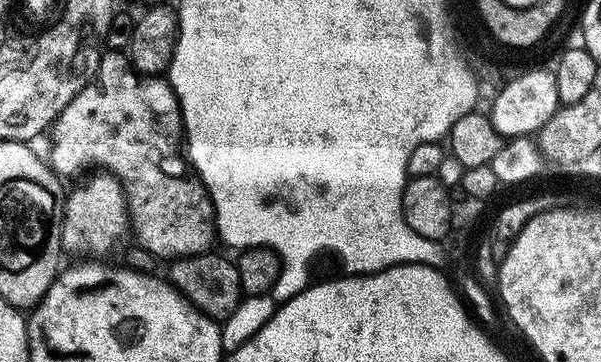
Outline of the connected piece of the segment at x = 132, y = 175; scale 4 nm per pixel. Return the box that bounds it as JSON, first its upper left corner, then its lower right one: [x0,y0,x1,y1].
[50,50,216,261]

